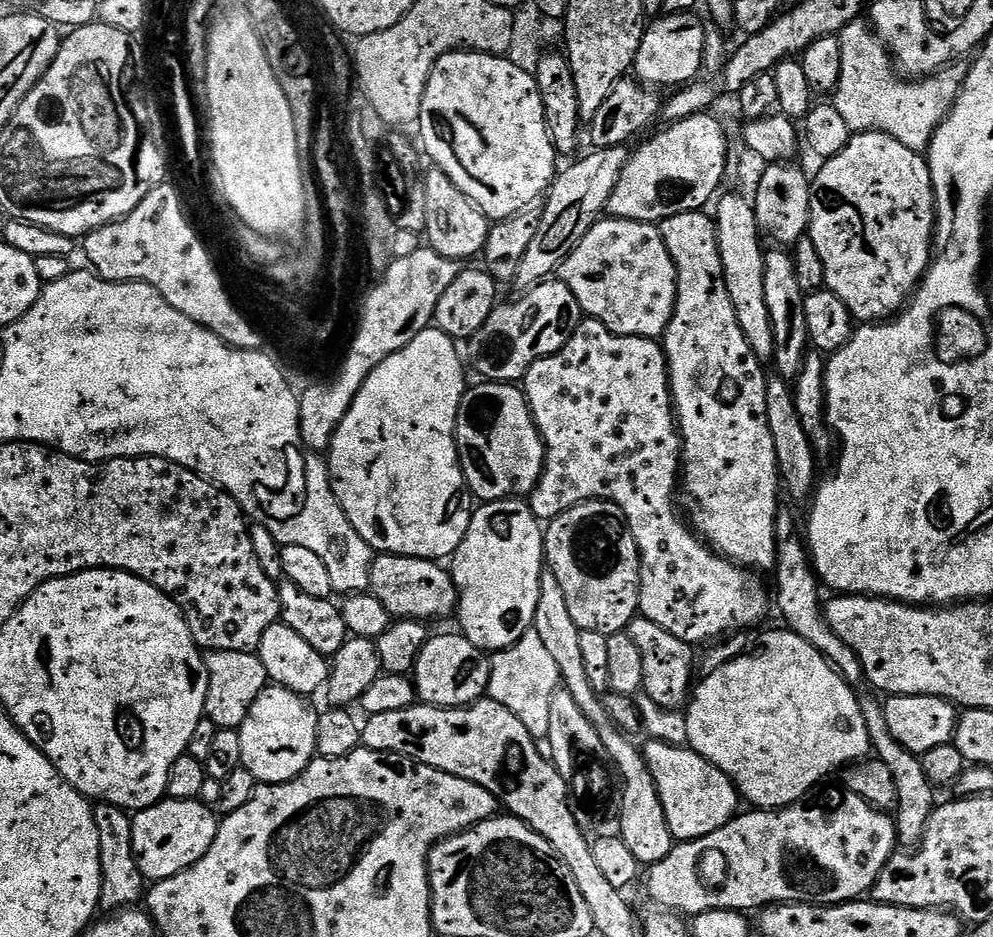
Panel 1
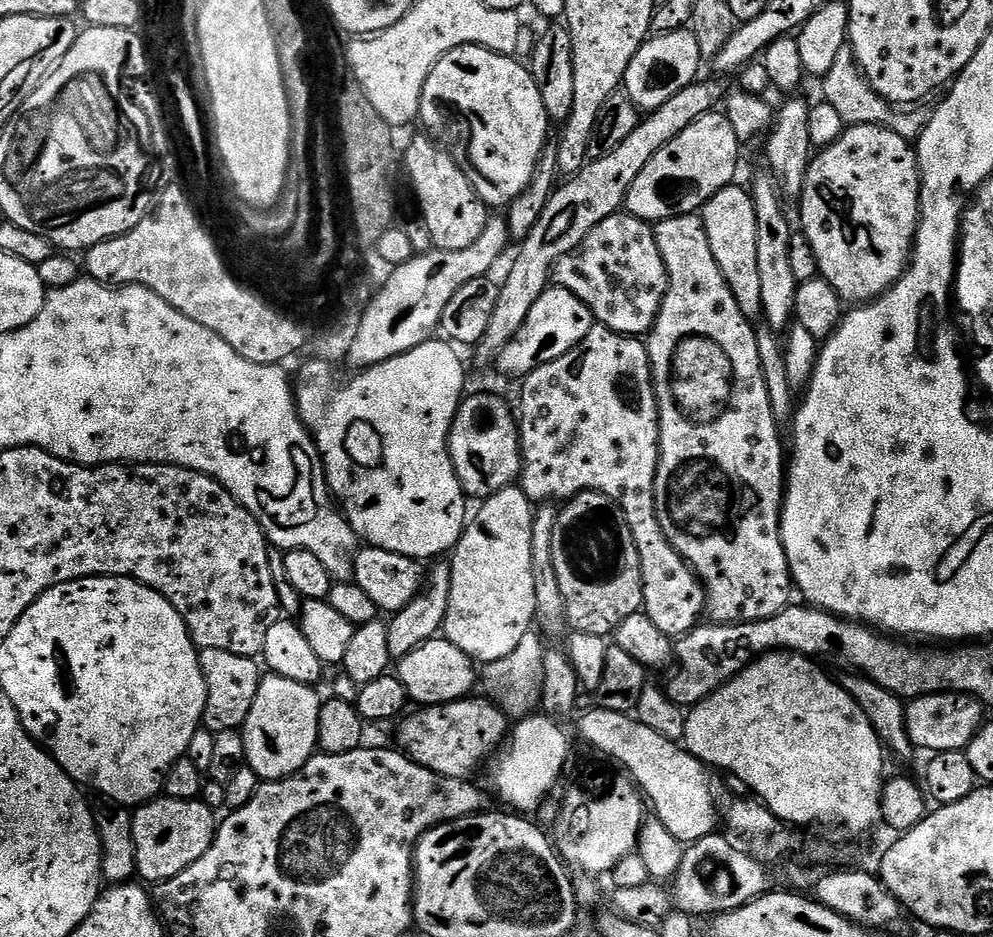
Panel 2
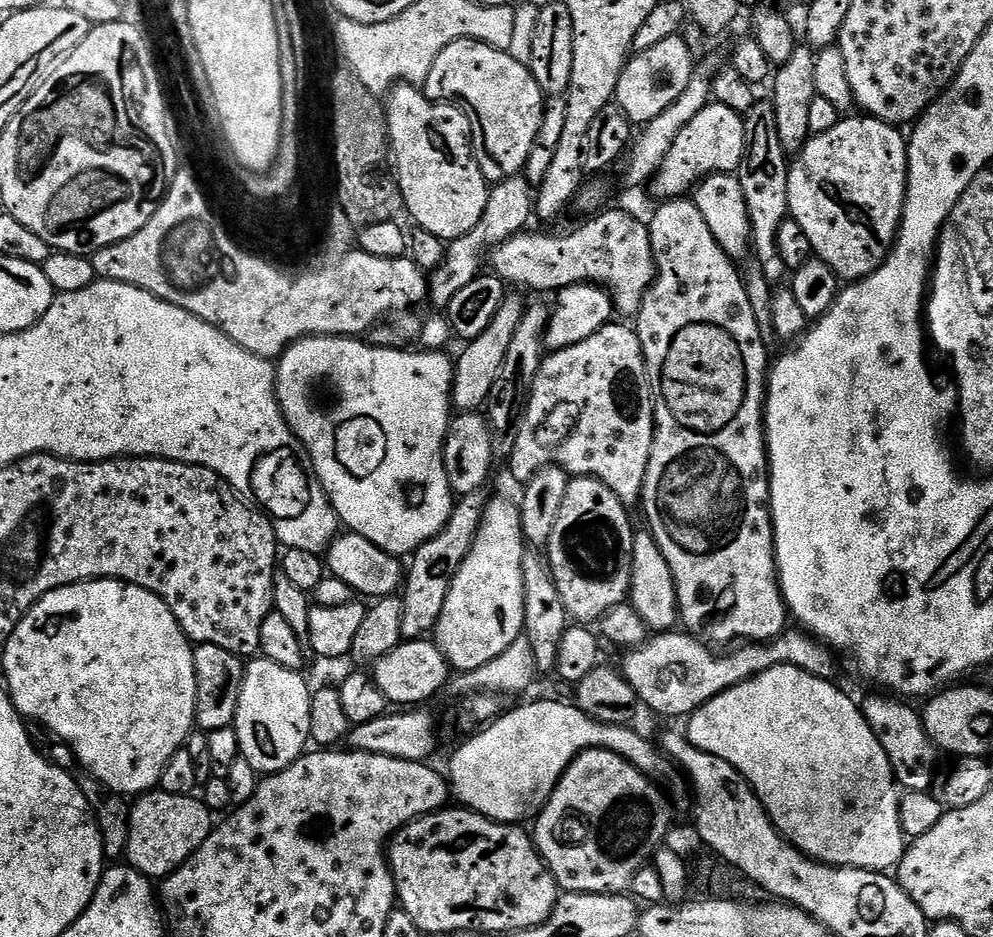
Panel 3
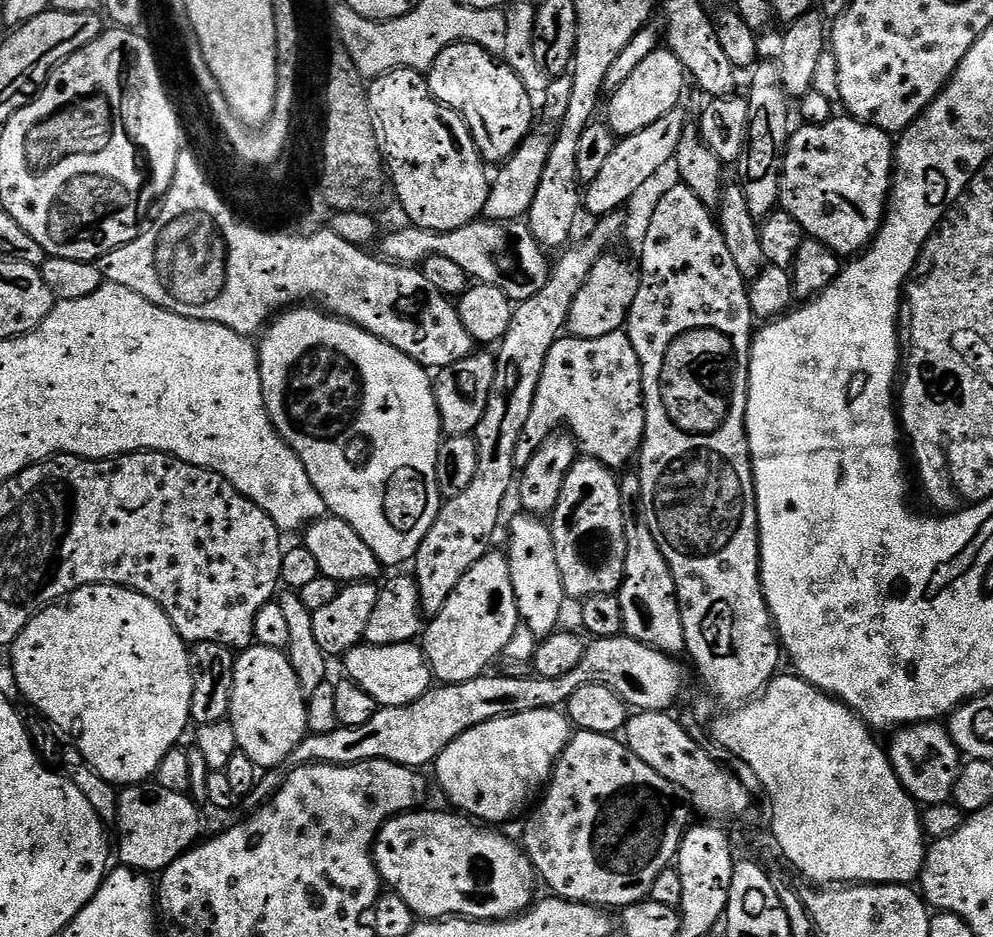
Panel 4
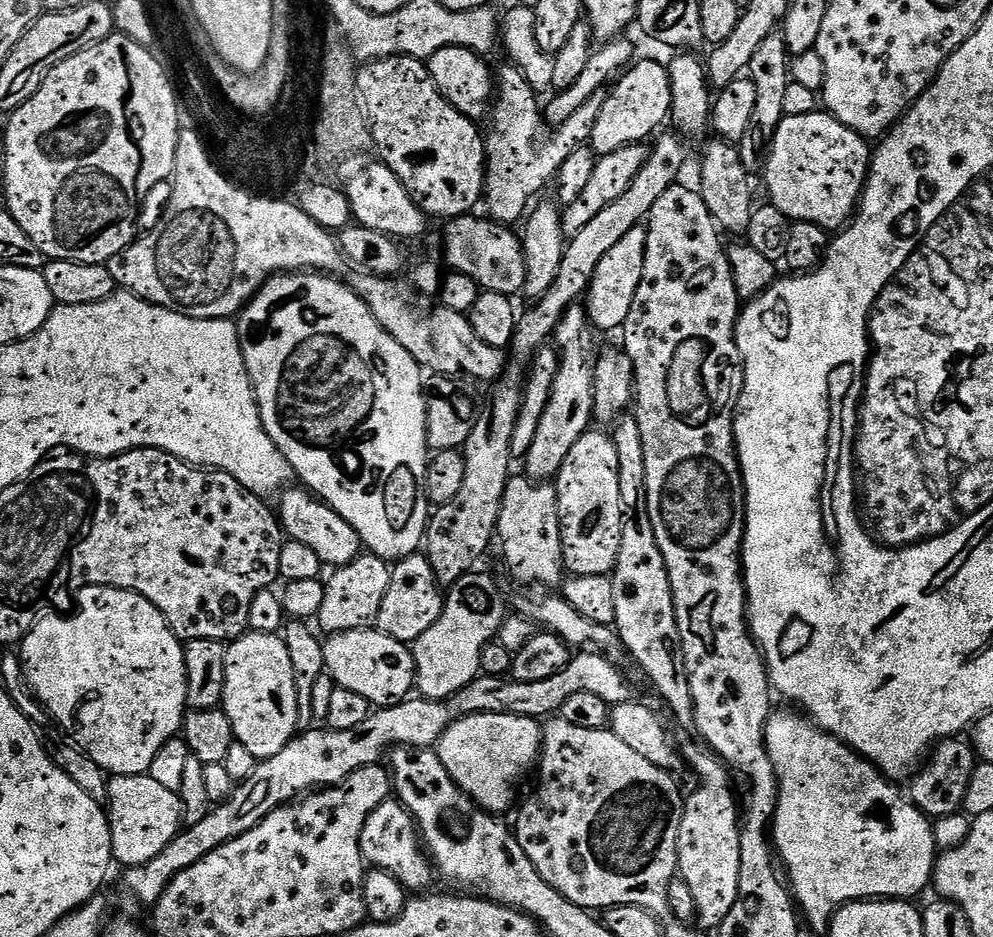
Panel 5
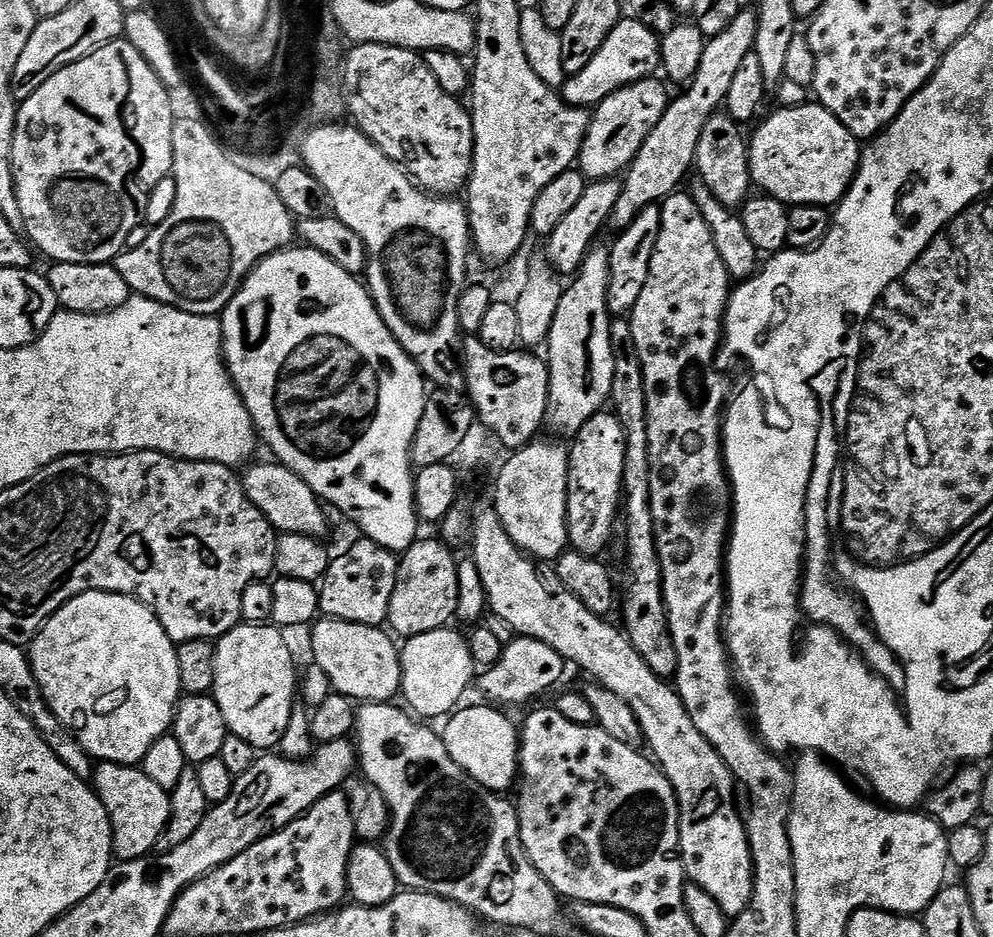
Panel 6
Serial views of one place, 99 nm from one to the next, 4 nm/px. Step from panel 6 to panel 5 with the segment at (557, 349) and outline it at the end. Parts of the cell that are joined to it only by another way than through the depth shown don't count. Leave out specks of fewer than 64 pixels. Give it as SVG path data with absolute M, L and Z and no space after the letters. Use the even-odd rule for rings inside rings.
M573 306L560 319L554 337L555 347L559 353L559 369L552 386L548 405L541 414L537 434L528 455L522 460L523 471L529 480L548 482L560 472L562 462L566 462L566 454L570 454L578 438L589 431L594 424L596 410L596 348L597 329L594 327L589 313L583 307Z

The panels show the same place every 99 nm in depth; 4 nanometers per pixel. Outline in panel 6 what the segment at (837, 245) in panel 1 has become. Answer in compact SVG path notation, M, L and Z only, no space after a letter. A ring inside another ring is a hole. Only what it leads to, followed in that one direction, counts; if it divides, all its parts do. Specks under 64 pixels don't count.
M819 102L793 108L777 107L775 111L755 125L756 133L753 136L751 133L748 140L753 185L763 195L773 196L789 206L831 209L839 204L860 167L861 141Z

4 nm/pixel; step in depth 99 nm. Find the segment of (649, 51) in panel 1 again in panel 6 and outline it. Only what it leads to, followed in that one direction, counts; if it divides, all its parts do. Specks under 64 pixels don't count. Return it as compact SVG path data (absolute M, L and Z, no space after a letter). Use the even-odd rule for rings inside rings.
M660 78L639 80L596 105L578 161L579 171L589 181L619 177L632 163L638 150L642 150L642 142L646 142L650 130L658 126L658 118L662 118L670 103L670 95L663 83L665 81Z

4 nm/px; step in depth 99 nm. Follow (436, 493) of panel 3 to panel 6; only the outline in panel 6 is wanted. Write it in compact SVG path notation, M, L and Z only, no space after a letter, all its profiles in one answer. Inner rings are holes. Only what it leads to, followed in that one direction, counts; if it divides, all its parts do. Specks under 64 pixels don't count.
M289 246L270 254L265 260L252 269L252 273L244 279L240 291L234 299L225 306L220 325L224 335L224 363L228 365L228 374L232 377L233 384L244 399L246 410L250 410L250 418L254 422L259 439L268 443L268 448L273 452L275 459L290 469L314 494L320 497L325 505L337 508L344 516L349 516L363 535L374 541L378 546L389 548L397 554L405 552L418 538L416 524L416 495L414 486L416 478L412 463L412 443L414 434L418 430L418 422L422 422L422 410L426 399L426 381L424 373L419 366L406 354L404 347L397 342L394 334L386 326L386 322L378 314L376 304L368 293L367 287L360 284L353 273L342 270L338 262L326 258L318 250L307 246Z

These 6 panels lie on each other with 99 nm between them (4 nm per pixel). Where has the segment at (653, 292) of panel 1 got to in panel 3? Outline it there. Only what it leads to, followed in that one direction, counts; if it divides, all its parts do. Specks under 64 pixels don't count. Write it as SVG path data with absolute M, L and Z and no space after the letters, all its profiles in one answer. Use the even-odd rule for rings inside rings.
M611 208L585 219L588 221L581 228L565 236L535 236L532 230L521 232L491 249L491 271L505 285L517 284L532 292L555 294L571 284L594 284L610 293L619 315L621 312L628 318L635 317L656 278L656 259L648 224L620 208Z

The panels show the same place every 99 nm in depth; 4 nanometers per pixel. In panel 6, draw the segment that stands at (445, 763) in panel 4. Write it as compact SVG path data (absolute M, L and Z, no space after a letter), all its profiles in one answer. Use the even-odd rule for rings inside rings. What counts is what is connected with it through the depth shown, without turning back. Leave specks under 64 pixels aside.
M484 706L488 708L464 708L453 711L447 717L448 725L442 728L444 745L446 750L450 750L450 758L454 758L454 762L458 762L458 766L462 766L462 770L466 770L466 774L470 774L470 778L474 778L474 782L478 782L486 790L507 793L507 788L517 783L518 773L520 771L520 732L503 716L501 709L496 706Z

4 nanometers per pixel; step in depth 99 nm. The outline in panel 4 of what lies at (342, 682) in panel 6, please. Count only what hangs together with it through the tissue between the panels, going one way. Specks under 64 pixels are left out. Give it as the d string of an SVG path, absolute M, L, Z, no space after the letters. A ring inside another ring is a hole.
M416 642L394 646L362 643L343 656L342 664L348 671L345 672L347 679L362 686L362 690L366 690L366 694L370 694L370 698L374 698L380 708L406 706L422 698L422 694L426 694L434 684L432 668L428 664L424 649Z

